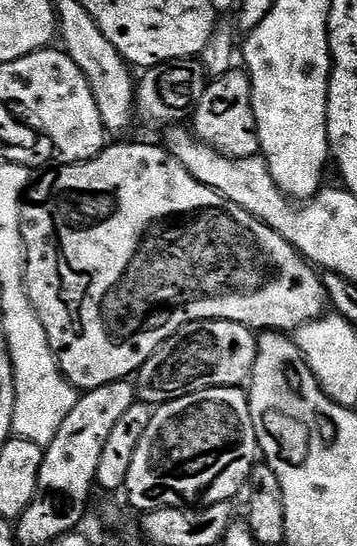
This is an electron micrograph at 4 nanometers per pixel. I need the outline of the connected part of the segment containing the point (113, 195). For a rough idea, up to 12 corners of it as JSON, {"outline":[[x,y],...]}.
{"outline":[[162,144],[19,207],[27,294],[86,391],[190,321],[294,331],[316,266]]}

